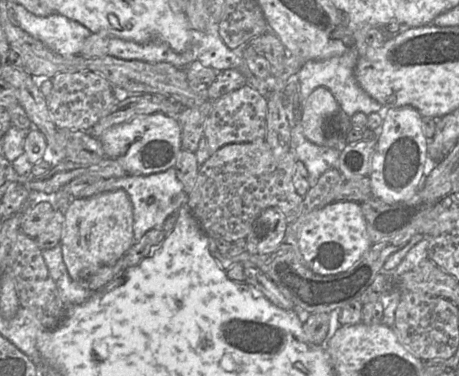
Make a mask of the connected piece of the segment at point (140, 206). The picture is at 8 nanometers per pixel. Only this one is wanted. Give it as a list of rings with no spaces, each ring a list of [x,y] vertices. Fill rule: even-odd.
[[[172,167],[164,172],[151,175],[126,175],[120,178],[109,178],[106,180],[96,180],[91,185],[80,192],[78,198],[90,198],[95,195],[123,189],[125,190],[133,204],[134,214],[134,243],[140,240],[143,235],[151,229],[161,230],[166,219],[182,205],[186,204],[187,194],[183,184],[176,176],[176,171]]]

